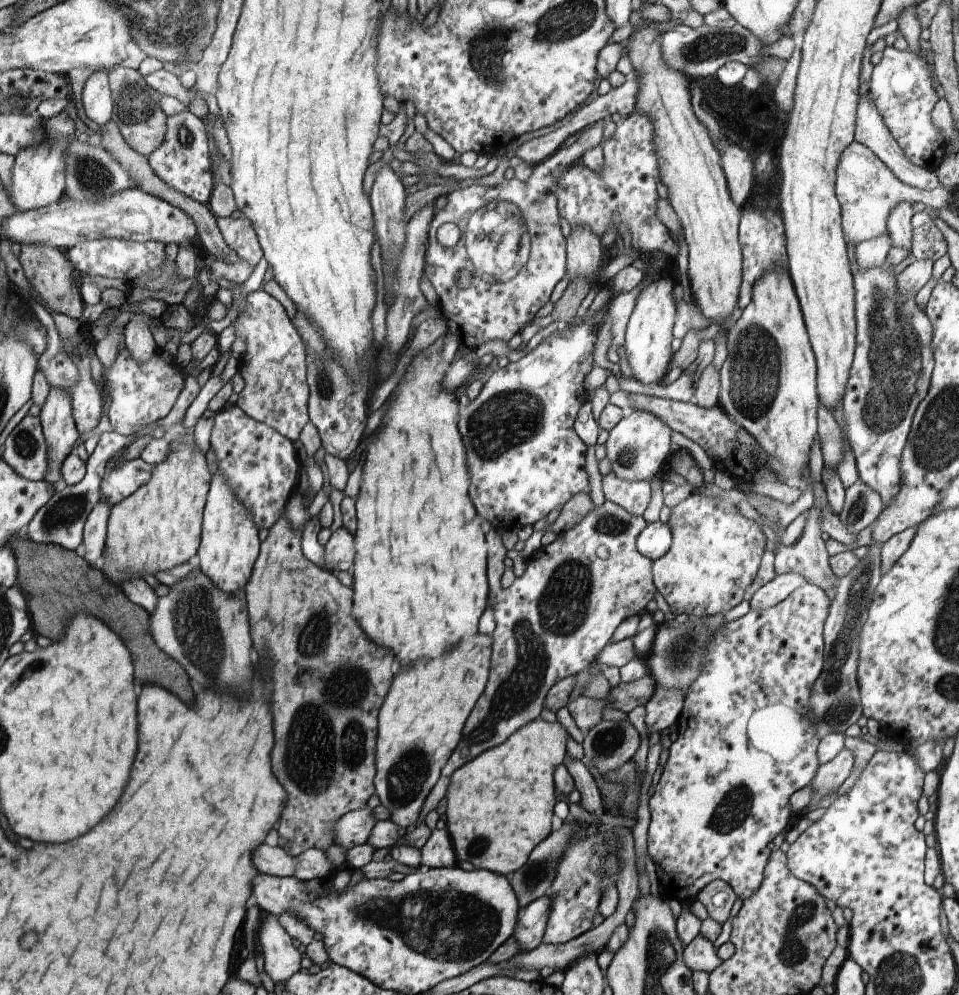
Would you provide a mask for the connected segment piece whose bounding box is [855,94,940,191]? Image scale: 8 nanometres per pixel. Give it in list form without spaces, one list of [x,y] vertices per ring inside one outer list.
[[[868,94],[859,98],[855,124],[855,140],[864,146],[867,146],[874,152],[875,156],[882,160],[882,162],[894,173],[894,176],[904,184],[919,188],[923,191],[934,190],[940,185],[935,171],[916,166],[906,158],[902,148],[900,148],[900,145],[894,140],[894,137],[891,135],[888,127],[884,124],[883,118],[880,116],[880,113],[877,111],[877,108],[874,106],[874,103],[871,101]]]

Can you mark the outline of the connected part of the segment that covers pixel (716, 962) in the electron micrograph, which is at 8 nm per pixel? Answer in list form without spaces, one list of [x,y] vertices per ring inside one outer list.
[[[698,933],[698,936],[695,936],[688,946],[685,946],[683,955],[686,966],[692,972],[700,970],[700,972],[708,972],[710,974],[723,962],[718,957],[717,948],[714,946],[714,943],[702,933]]]

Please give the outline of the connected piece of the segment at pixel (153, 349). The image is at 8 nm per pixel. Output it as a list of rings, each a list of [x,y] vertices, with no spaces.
[[[140,311],[132,313],[125,325],[125,346],[135,359],[148,360],[157,356],[159,348],[150,330],[151,316]]]

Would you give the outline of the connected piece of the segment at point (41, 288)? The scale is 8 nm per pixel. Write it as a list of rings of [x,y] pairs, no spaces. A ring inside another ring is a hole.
[[[22,245],[19,252],[19,262],[34,290],[38,291],[38,294],[44,298],[46,304],[54,312],[80,319],[84,304],[82,304],[83,298],[80,298],[81,290],[78,290],[78,284],[76,284],[75,266],[64,256],[62,249],[46,245]]]

